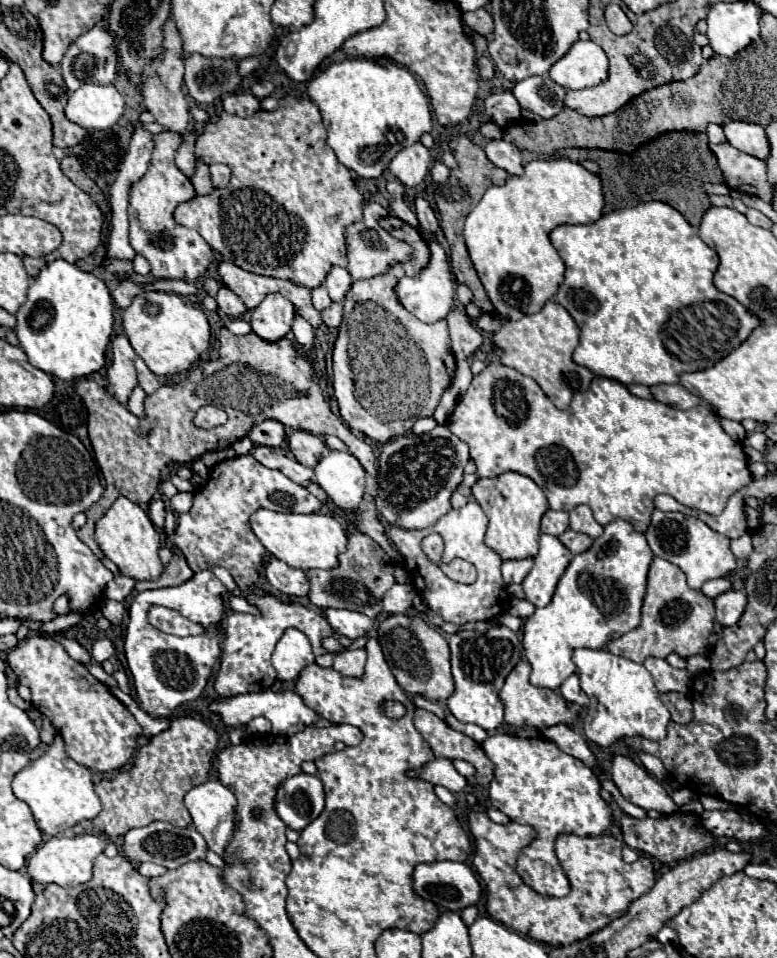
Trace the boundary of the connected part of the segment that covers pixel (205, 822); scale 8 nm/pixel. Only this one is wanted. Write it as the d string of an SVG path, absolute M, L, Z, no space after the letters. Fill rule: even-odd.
M219 781L195 785L185 795L197 831L205 837L211 851L223 855L235 827L235 795Z

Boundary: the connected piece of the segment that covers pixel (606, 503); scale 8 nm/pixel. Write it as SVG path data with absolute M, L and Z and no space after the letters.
M489 363L473 377L471 387L465 391L465 397L459 399L447 425L469 445L479 477L497 477L505 471L523 473L545 491L551 509L571 511L577 505L589 505L601 525L623 519L639 533L647 531L653 513L653 497L659 493L671 495L685 507L721 515L727 499L753 481L743 445L725 433L721 419L707 405L697 405L687 411L675 409L655 399L635 397L627 387L607 377L595 377L589 391L573 395L569 409L563 411L553 405L535 379L503 363Z

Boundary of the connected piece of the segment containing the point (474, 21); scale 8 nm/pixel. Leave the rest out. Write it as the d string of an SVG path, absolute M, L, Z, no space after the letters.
M477 9L477 11L471 11L471 13L465 13L465 21L479 35L489 37L493 33L493 19L491 19L489 11L485 11L485 9Z

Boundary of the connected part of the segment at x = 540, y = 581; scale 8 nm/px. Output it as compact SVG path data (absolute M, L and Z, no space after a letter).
M541 535L535 565L523 579L527 601L531 601L535 607L547 605L571 559L573 559L571 551L557 537Z

